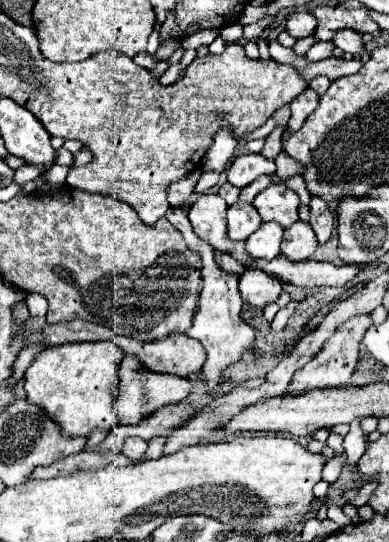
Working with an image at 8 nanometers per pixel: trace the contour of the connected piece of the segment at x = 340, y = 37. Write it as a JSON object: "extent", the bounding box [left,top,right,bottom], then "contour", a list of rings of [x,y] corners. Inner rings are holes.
{"extent":[333,30,365,56],"contour":[[[339,30],[337,34],[335,34],[335,38],[333,38],[333,42],[335,42],[335,46],[337,48],[341,48],[343,52],[349,52],[349,54],[353,54],[353,56],[361,56],[361,54],[365,54],[365,44],[363,44],[363,34],[359,34],[359,32],[353,32],[353,30]]]}

